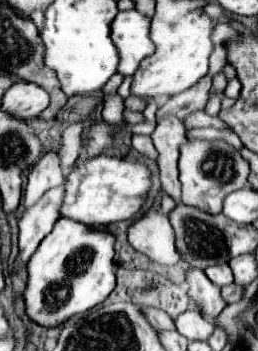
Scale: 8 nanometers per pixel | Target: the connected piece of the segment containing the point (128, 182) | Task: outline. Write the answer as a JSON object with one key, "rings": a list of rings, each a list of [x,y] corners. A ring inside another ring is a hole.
{"rings":[[[110,155],[94,157],[70,173],[60,215],[84,225],[96,225],[96,229],[104,229],[110,223],[134,219],[144,207],[150,189],[152,171],[144,163]]]}

